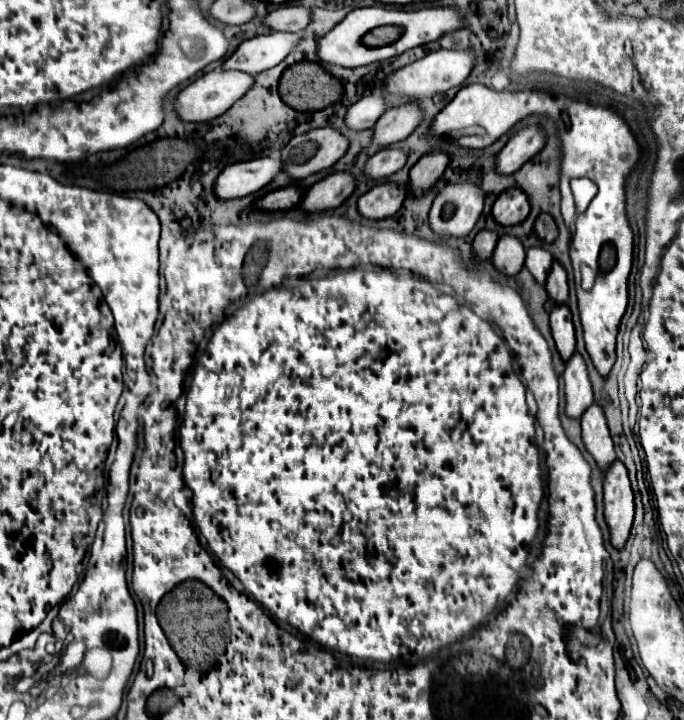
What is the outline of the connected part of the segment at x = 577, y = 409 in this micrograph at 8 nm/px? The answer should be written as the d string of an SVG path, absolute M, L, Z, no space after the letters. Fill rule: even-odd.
M578 351L568 359L566 371L564 371L564 381L566 381L566 415L570 417L580 417L588 405L594 403L592 399L592 383L588 379L586 363Z

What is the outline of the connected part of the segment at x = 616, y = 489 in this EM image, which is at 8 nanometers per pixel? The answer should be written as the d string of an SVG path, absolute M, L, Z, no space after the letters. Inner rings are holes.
M610 465L606 471L604 517L610 527L612 545L622 549L634 521L634 493L626 469L612 469Z

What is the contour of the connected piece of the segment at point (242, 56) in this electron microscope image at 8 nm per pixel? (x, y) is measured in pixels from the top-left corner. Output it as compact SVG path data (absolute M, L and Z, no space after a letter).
M270 31L268 35L258 35L244 41L230 59L226 59L224 69L240 69L250 75L258 75L282 63L292 49L302 41L302 33Z

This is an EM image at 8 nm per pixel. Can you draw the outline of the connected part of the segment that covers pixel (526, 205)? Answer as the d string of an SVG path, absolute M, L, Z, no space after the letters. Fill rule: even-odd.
M512 187L496 199L492 213L494 213L494 219L502 225L522 223L530 213L530 199L522 189Z

